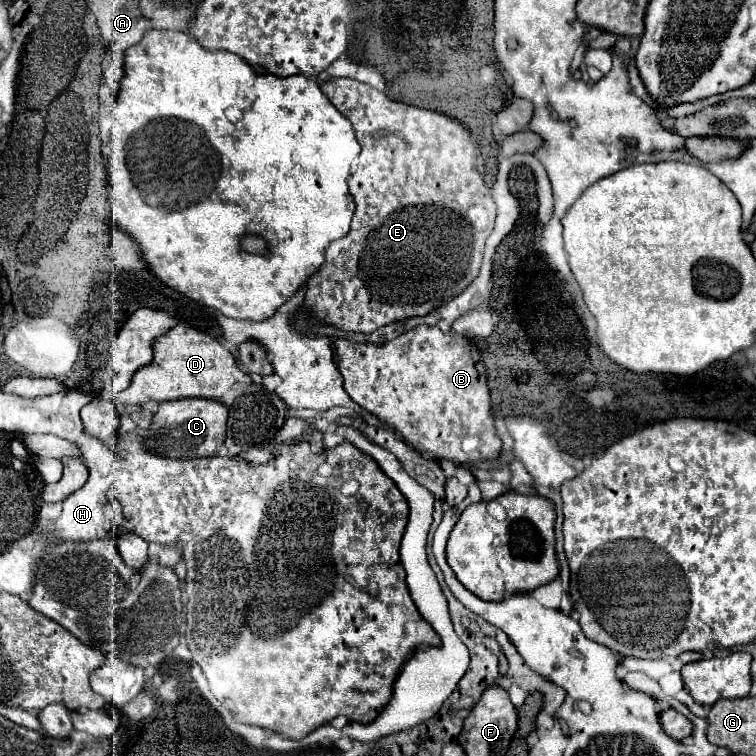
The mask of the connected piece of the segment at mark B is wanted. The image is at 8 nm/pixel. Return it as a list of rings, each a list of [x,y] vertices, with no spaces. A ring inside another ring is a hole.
[[[418,325],[380,347],[336,341],[334,361],[352,401],[392,425],[418,453],[458,463],[490,461],[500,455],[502,443],[490,415],[484,363],[466,337]]]

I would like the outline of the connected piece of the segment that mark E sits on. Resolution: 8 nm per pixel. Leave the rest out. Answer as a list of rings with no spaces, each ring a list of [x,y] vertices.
[[[330,79],[330,81],[322,83],[320,89],[332,101],[332,105],[352,123],[356,139],[362,147],[362,153],[356,159],[356,169],[348,177],[348,187],[350,187],[350,193],[352,193],[354,203],[356,203],[356,211],[354,211],[354,217],[352,217],[350,233],[346,237],[342,237],[342,241],[330,243],[330,247],[326,249],[324,265],[306,283],[306,299],[304,299],[302,309],[294,315],[294,319],[296,319],[296,325],[312,327],[316,323],[320,323],[320,325],[324,323],[324,325],[332,325],[336,329],[348,331],[348,333],[368,335],[368,333],[384,327],[384,325],[404,321],[408,317],[422,317],[422,315],[432,313],[440,305],[446,305],[448,301],[452,301],[452,297],[460,295],[472,283],[472,279],[476,279],[476,275],[480,271],[480,263],[482,263],[484,243],[488,239],[488,233],[492,233],[492,221],[496,219],[496,203],[492,199],[490,189],[488,189],[482,173],[478,171],[476,147],[470,139],[470,133],[456,119],[450,119],[450,117],[446,117],[442,113],[436,113],[436,111],[412,107],[412,105],[406,105],[406,103],[400,103],[400,101],[392,101],[382,91],[378,91],[378,89],[374,89],[366,83],[358,83],[354,79]]]

